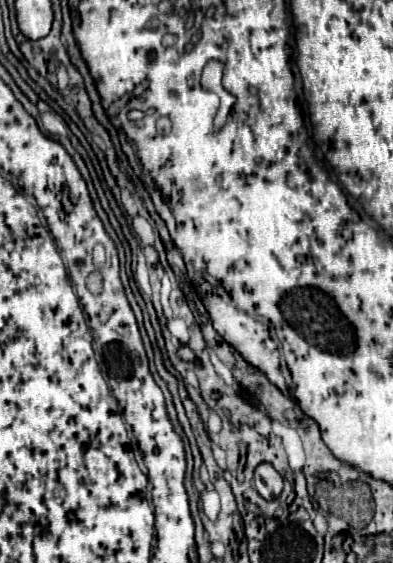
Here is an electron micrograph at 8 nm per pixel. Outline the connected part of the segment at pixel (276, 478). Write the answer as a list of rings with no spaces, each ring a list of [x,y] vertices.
[[[268,462],[258,464],[258,468],[254,470],[254,482],[256,482],[258,494],[266,500],[274,500],[282,492],[282,476]]]

